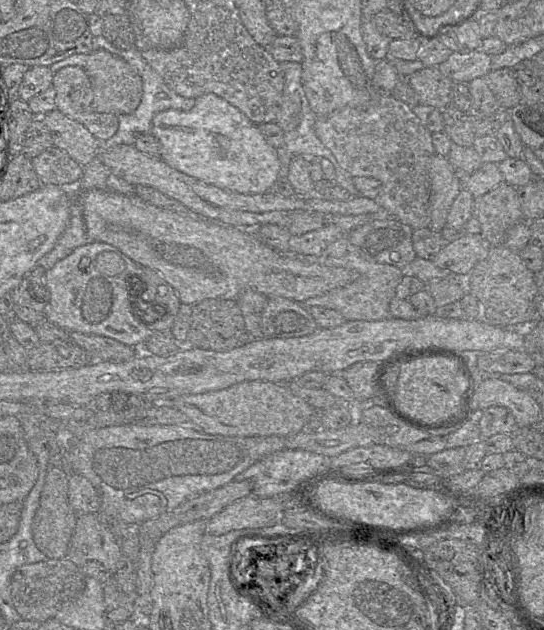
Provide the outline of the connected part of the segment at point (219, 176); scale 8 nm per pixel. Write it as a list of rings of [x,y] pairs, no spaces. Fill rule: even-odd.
[[[214,93],[195,99],[190,111],[169,109],[157,113],[151,134],[161,143],[161,159],[170,167],[221,189],[242,194],[264,194],[272,190],[279,178],[280,160],[277,149],[270,146],[258,127],[238,108]]]

